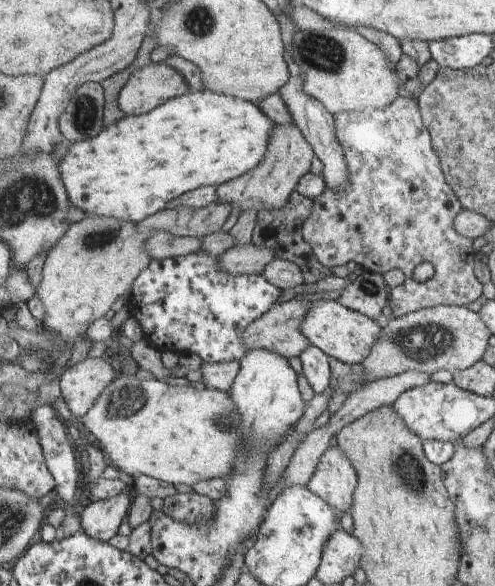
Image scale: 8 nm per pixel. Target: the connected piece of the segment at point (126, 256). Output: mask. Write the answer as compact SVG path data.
M87 215L70 226L69 231L47 253L37 295L45 307L44 323L64 341L86 336L94 321L104 318L114 305L131 292L135 280L153 261L147 241L150 234L142 233L138 224L107 216Z

